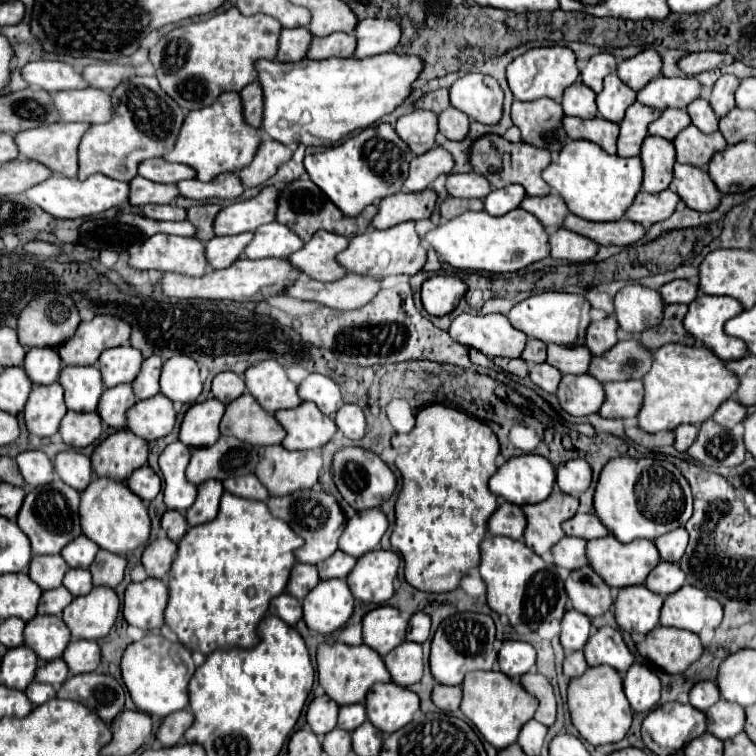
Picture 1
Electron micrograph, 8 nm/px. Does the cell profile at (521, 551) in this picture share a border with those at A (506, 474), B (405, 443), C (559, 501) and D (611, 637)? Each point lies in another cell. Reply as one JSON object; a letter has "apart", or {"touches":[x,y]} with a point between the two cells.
{"A":"apart","B":{"touches":[479,551]},"C":{"touches":[533,550]},"D":"apart"}

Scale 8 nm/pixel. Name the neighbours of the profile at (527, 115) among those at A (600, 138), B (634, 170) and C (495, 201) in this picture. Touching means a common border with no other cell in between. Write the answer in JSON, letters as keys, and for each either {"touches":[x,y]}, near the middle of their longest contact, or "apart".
{"A":{"touches":[564,129]},"B":{"touches":[562,147]},"C":"apart"}

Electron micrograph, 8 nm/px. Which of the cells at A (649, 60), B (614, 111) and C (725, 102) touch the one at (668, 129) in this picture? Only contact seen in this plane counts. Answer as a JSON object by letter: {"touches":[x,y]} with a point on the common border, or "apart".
{"A":"apart","B":"apart","C":"apart"}

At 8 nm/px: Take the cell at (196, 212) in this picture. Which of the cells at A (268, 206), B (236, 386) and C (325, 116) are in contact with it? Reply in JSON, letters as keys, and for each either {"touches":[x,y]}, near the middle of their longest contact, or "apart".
{"A":{"touches":[213,220]},"B":"apart","C":"apart"}

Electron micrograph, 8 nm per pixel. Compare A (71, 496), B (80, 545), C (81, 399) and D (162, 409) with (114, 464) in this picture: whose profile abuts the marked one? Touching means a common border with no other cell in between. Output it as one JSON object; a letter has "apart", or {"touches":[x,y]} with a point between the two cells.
{"A":"apart","B":"apart","C":"apart","D":{"touches":[137,435]}}

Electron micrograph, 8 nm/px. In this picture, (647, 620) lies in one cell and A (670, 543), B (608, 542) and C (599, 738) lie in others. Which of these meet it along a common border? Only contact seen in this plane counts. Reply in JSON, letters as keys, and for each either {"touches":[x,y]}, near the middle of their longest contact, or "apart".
{"A":"apart","B":{"touches":[629,586]},"C":"apart"}

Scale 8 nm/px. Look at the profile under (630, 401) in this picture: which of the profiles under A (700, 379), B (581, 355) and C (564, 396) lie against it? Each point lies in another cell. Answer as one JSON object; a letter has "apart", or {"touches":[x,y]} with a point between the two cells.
{"A":{"touches":[641,400]},"B":"apart","C":{"touches":[604,396]}}

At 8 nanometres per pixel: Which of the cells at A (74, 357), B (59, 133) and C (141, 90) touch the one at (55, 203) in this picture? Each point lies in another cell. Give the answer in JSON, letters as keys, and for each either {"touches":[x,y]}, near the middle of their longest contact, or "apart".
{"A":"apart","B":{"touches":[63,175]},"C":{"touches":[102,174]}}

